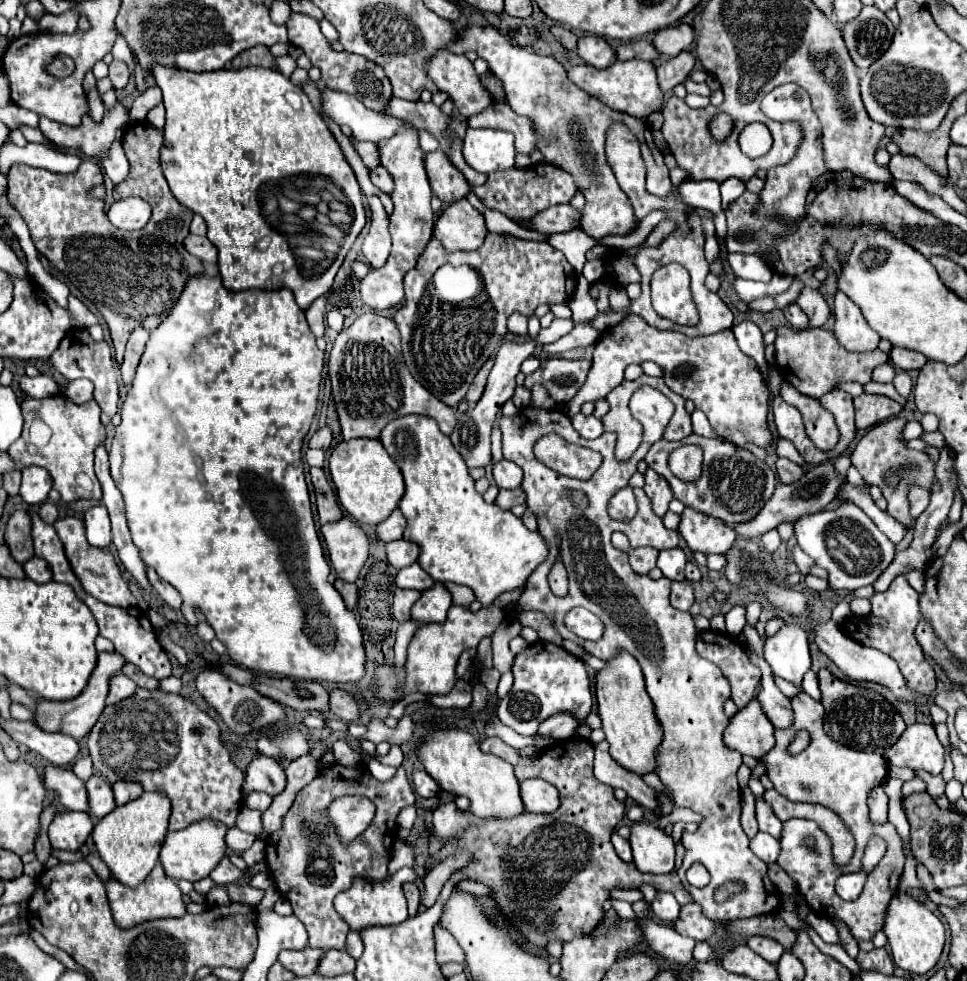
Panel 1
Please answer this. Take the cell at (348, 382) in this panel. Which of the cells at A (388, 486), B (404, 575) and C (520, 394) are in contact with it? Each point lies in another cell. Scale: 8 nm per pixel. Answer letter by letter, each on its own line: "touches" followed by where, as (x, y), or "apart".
A: touches (360, 437)
B: apart
C: apart

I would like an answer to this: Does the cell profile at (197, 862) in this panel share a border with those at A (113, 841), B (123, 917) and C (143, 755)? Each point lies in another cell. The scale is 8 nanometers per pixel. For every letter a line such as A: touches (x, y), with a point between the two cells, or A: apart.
A: touches (161, 846)
B: touches (165, 871)
C: touches (198, 821)

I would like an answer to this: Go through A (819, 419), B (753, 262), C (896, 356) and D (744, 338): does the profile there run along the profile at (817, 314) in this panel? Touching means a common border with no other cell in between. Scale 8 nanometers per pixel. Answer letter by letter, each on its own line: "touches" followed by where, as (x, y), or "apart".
A: apart
B: apart
C: apart
D: apart

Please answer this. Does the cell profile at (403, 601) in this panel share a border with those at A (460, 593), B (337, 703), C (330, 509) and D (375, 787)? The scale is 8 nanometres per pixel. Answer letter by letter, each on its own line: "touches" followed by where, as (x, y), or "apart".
A: apart
B: apart
C: apart
D: apart

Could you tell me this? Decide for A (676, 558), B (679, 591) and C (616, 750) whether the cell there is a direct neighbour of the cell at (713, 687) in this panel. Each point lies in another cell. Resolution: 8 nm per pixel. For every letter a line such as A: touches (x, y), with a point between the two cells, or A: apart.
A: touches (670, 548)
B: touches (670, 601)
C: touches (650, 698)

